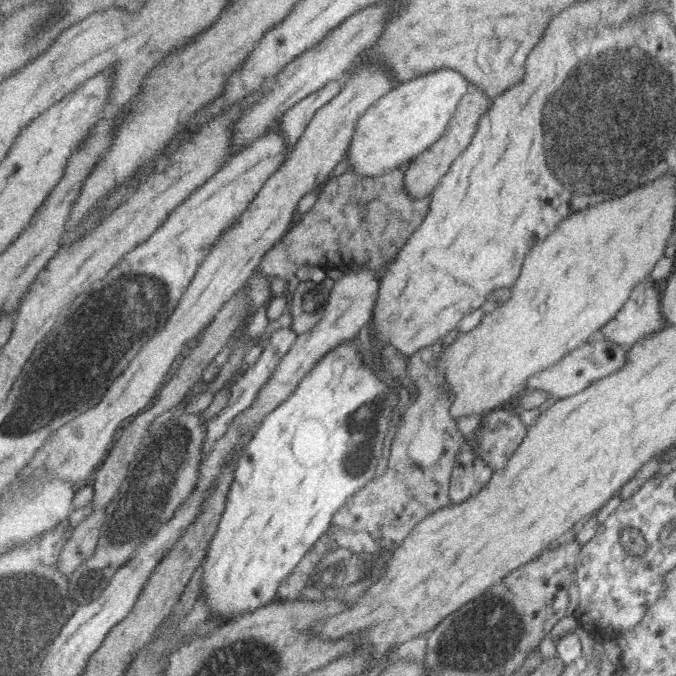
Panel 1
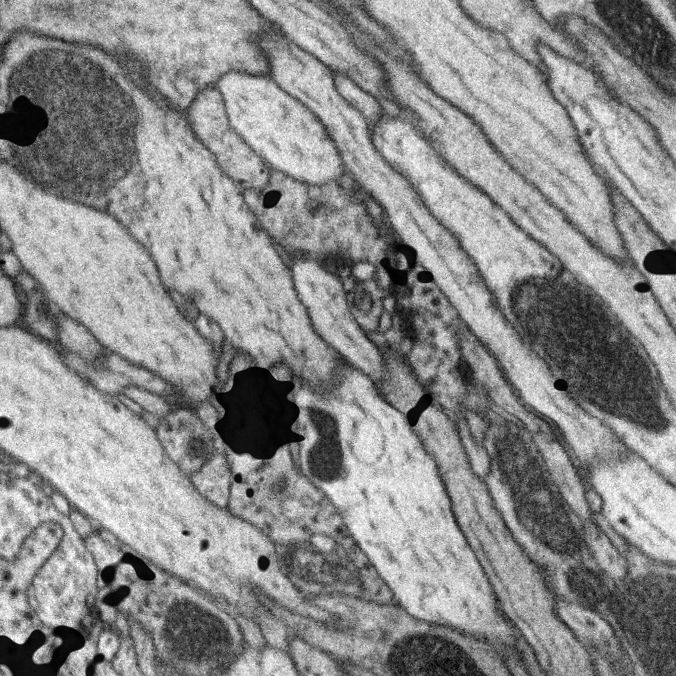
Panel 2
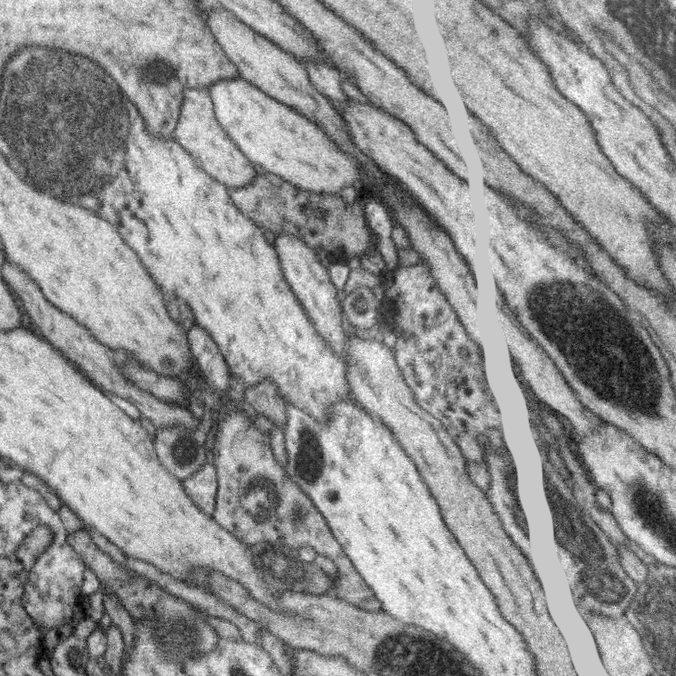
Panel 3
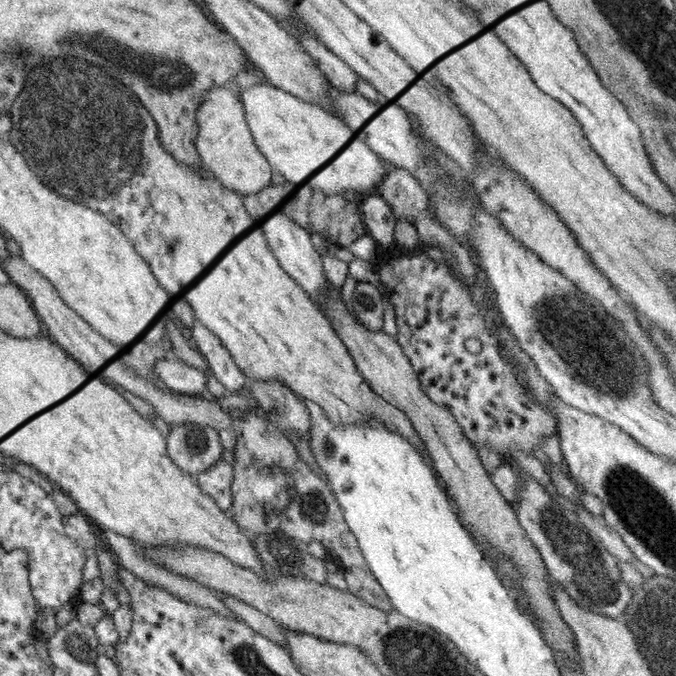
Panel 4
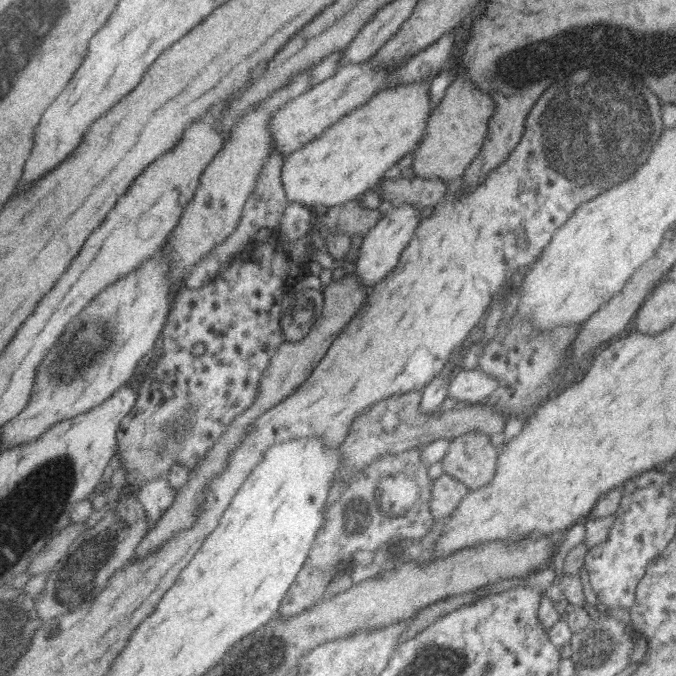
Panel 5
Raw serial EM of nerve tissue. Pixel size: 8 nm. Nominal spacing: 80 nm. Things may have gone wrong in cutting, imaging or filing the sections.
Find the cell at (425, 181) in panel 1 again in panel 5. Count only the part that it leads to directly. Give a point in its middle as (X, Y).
(457, 127)

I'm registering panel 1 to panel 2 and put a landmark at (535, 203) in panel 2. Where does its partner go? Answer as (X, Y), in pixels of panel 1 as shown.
(140, 203)

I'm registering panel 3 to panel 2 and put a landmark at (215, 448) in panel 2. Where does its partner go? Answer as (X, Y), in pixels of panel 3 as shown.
(200, 452)

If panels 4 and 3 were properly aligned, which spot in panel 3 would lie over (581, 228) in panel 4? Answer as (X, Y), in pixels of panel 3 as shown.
(600, 229)

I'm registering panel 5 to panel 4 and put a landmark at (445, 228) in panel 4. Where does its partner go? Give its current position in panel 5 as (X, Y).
(228, 231)

